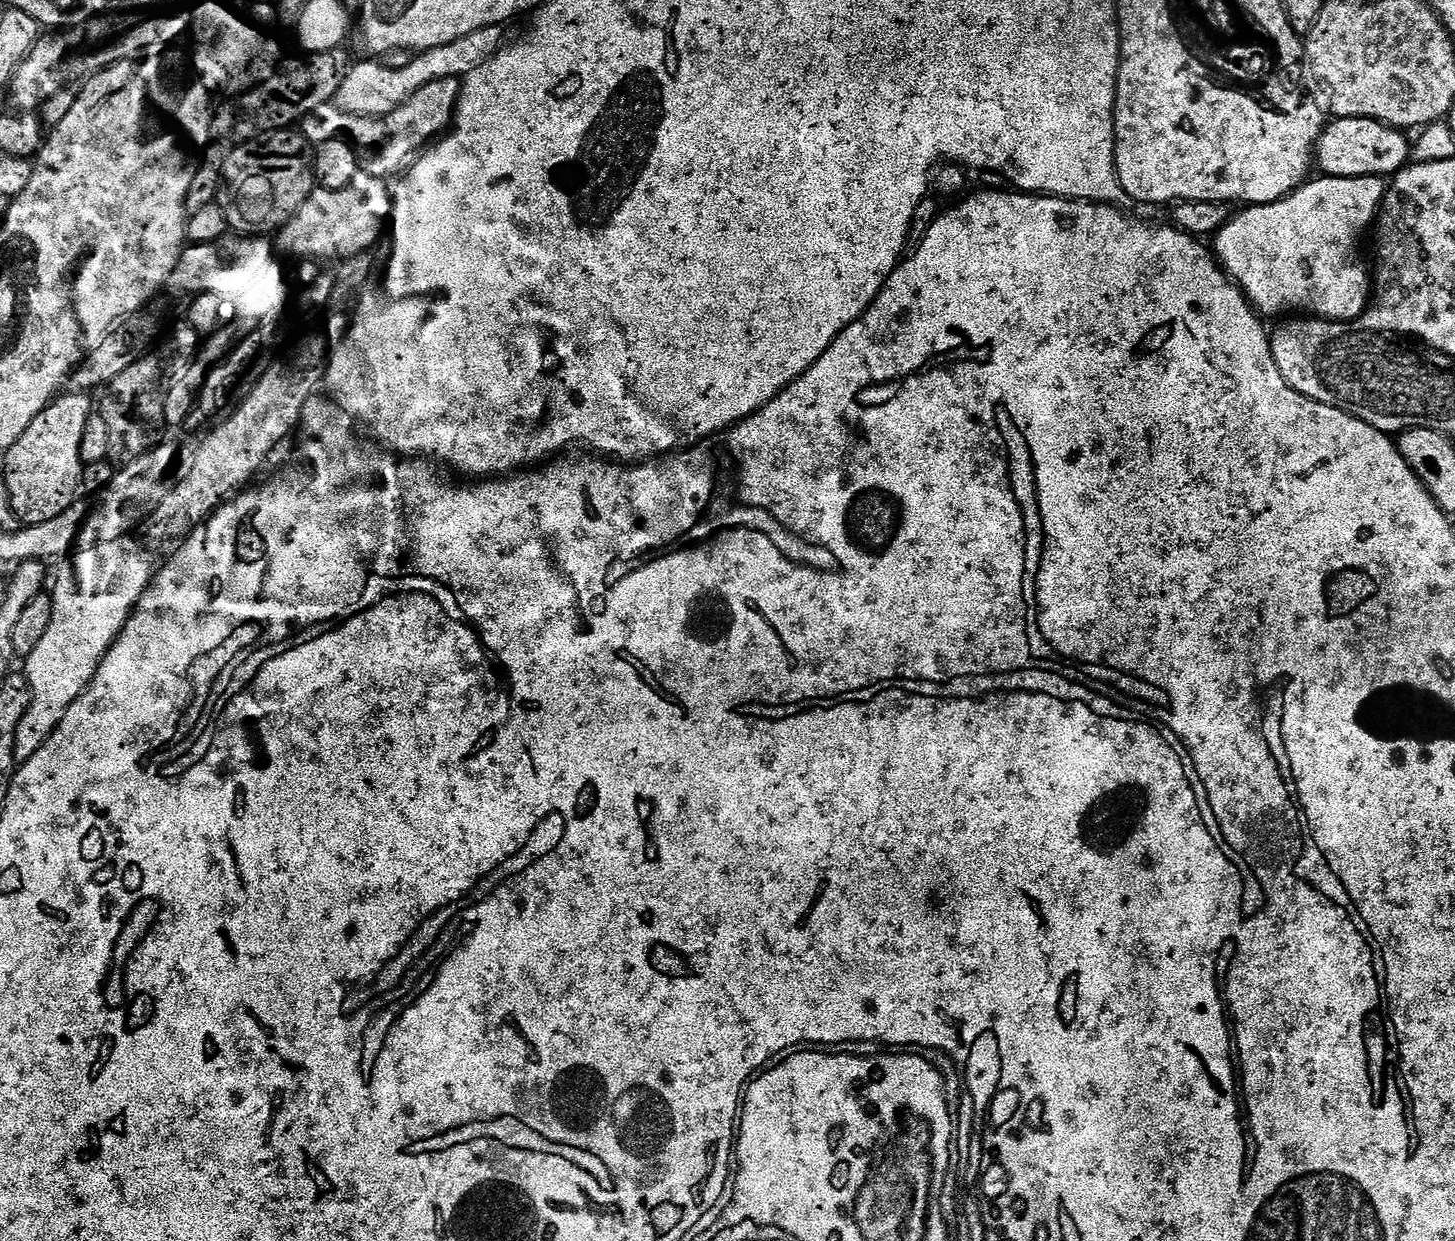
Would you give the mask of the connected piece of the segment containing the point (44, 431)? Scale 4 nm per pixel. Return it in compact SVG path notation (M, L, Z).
M80 390L69 393L69 396L57 395L51 404L47 404L38 414L38 418L34 418L34 422L26 426L26 432L18 438L18 442L14 442L14 446L10 446L7 452L3 453L2 478L6 482L12 512L21 525L50 522L50 518L58 518L58 514L65 512L78 499L76 487L80 484L80 468L82 469L80 442L86 422L94 415L94 400L88 397L91 395Z

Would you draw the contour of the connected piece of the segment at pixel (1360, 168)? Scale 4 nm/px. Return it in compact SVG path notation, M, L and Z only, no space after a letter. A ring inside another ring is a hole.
M1336 118L1320 135L1314 160L1318 168L1321 168L1319 171L1326 176L1391 178L1410 160L1410 140L1404 136L1407 135L1401 129L1370 118Z

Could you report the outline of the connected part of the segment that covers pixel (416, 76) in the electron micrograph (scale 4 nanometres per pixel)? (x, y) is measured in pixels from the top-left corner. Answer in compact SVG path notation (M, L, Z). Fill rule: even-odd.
M500 26L474 30L474 34L466 34L466 38L458 38L446 46L438 46L429 52L413 55L409 65L402 69L387 69L375 59L364 60L361 64L353 63L344 73L344 81L336 92L334 103L342 111L355 116L385 116L406 103L422 86L430 82L451 76L467 76L470 70L474 70L495 52L500 51L505 43L504 31Z

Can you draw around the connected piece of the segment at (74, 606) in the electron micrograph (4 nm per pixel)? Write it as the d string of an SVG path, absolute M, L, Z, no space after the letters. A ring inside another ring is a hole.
M115 540L81 547L71 557L72 568L62 569L56 576L56 585L51 585L52 621L38 646L26 657L32 701L16 731L17 761L30 759L60 725L68 707L88 688L101 658L151 584L151 554L126 545L124 540Z

